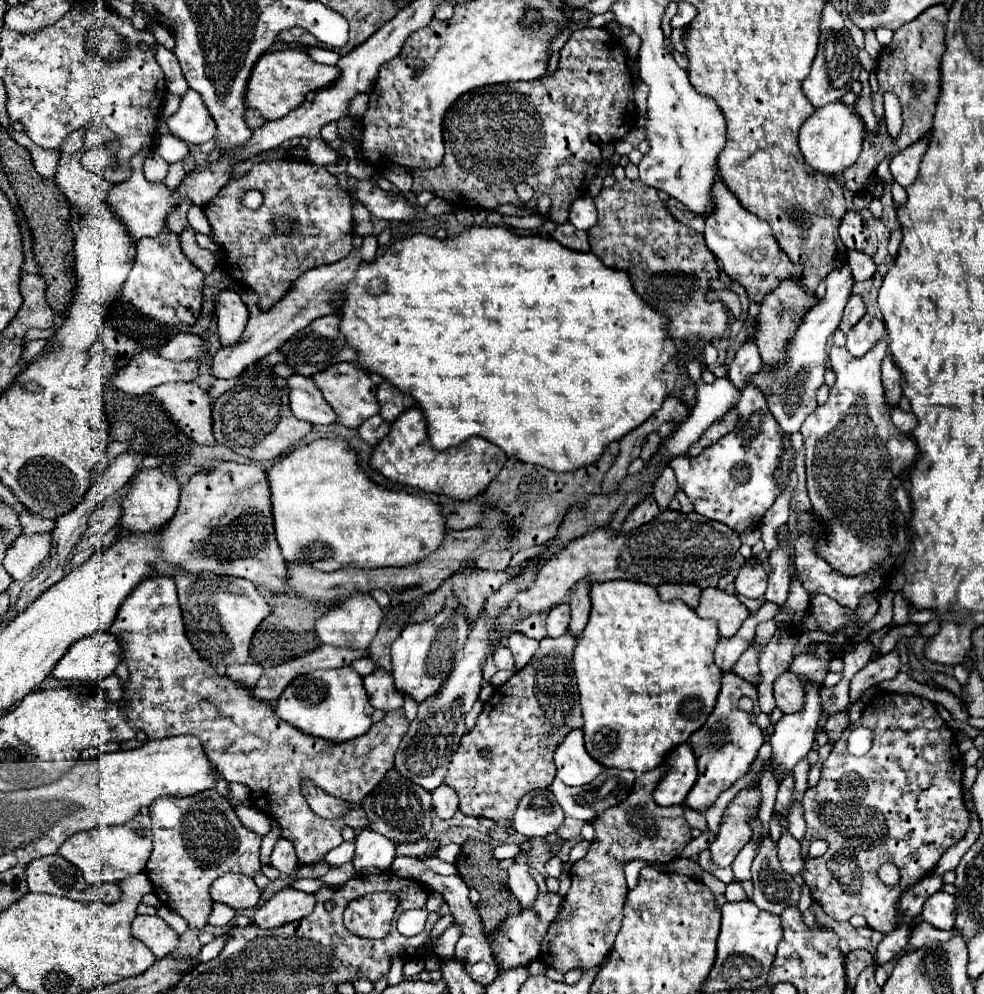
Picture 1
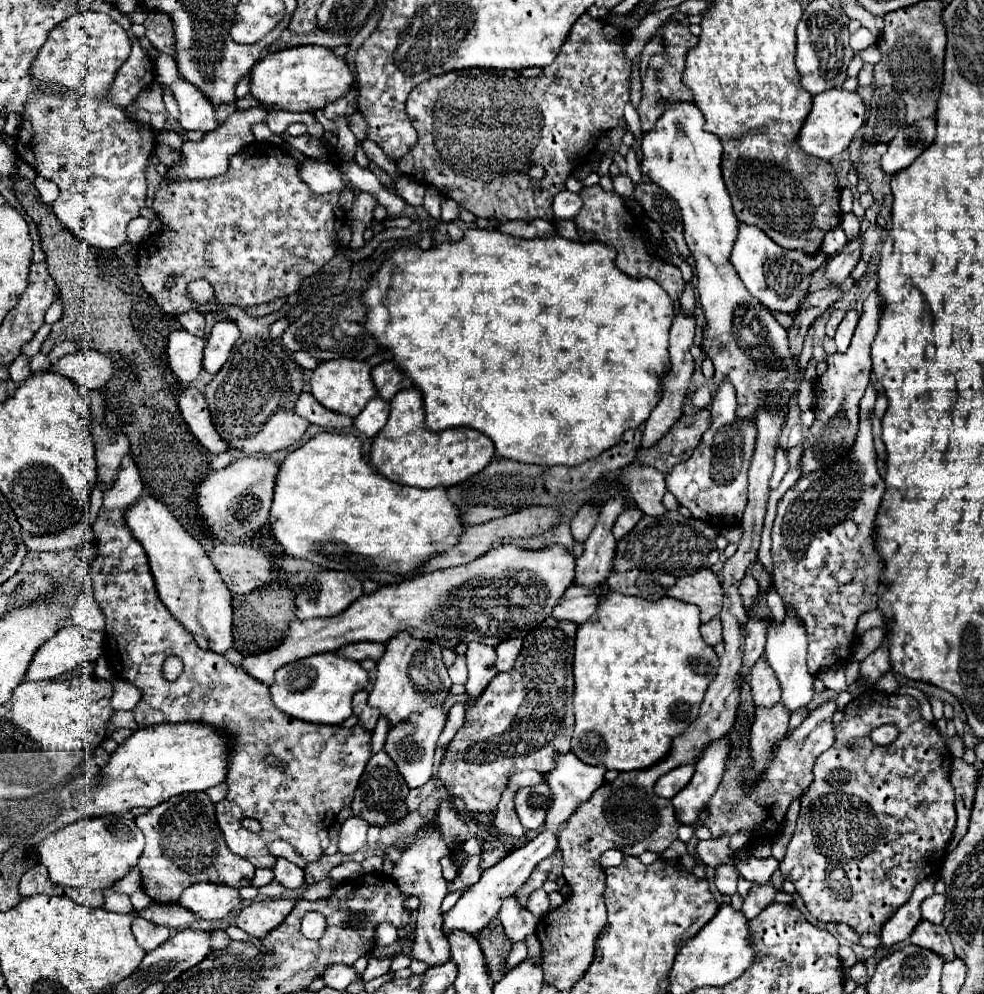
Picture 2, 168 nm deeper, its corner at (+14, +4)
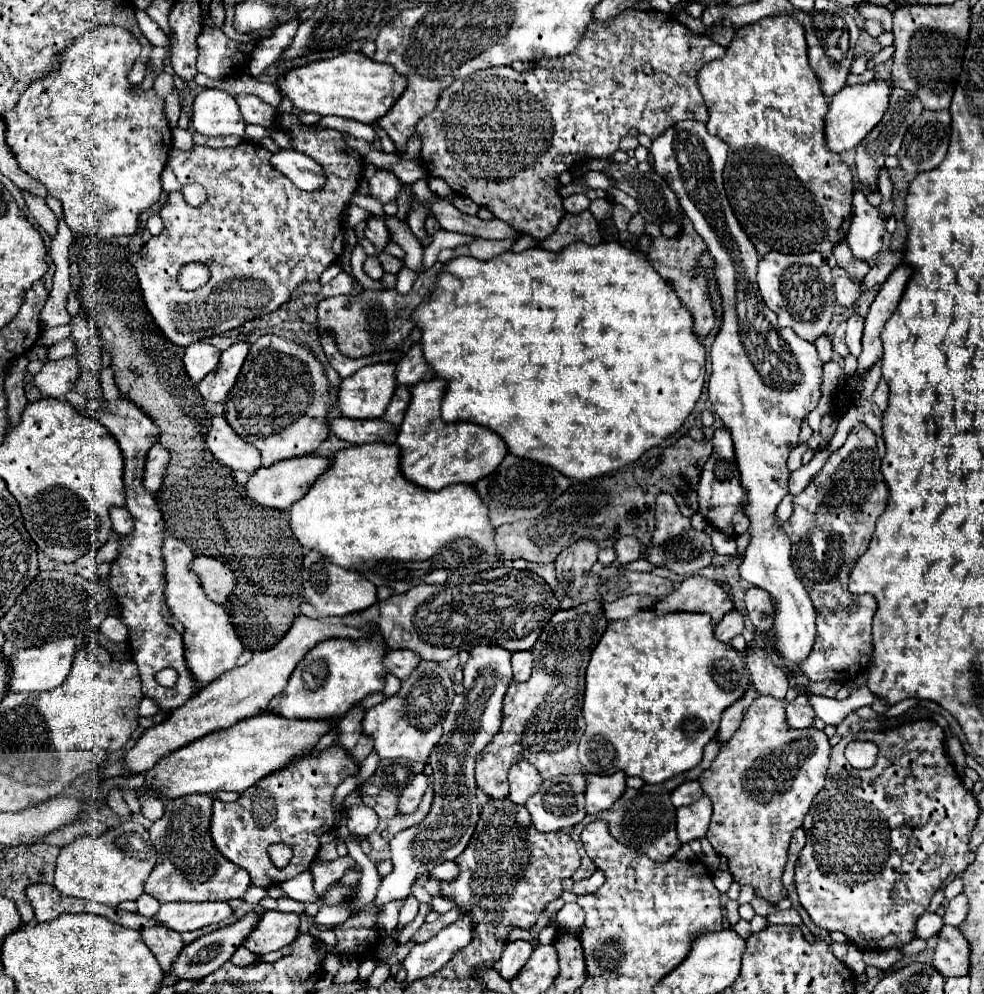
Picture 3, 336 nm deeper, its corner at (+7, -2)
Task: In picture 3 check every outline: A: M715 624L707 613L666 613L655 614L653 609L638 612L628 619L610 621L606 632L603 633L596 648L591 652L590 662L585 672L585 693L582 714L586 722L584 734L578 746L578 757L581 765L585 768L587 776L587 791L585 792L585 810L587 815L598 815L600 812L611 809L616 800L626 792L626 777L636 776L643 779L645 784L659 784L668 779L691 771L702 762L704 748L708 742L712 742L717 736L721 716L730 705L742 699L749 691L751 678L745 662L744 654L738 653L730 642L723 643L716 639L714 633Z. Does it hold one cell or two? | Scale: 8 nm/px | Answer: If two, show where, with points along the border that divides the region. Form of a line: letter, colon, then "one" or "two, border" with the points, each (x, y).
A: two, border (586, 775), (588, 773), (611, 774), (618, 771), (623, 771), (627, 775)

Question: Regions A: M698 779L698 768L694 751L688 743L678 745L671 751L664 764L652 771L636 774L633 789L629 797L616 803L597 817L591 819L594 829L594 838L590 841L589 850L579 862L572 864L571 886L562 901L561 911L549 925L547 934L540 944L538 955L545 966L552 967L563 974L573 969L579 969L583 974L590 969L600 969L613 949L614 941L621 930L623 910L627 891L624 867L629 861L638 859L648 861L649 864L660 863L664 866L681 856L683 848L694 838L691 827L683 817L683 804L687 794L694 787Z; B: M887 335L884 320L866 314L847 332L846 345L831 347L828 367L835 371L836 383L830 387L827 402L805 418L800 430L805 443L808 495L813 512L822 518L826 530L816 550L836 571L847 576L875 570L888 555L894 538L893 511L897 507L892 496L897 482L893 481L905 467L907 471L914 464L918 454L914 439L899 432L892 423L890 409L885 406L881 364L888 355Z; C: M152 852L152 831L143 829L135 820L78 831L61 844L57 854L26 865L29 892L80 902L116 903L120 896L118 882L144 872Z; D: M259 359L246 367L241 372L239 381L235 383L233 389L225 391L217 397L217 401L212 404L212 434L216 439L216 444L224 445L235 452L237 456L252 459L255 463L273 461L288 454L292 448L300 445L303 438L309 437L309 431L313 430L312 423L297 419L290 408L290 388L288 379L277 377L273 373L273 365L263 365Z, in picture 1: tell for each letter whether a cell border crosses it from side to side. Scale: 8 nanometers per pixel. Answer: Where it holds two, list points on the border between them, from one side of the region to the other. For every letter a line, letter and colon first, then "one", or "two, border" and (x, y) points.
A: two, border (664, 764), (669, 767), (665, 776), (656, 785), (653, 798), (661, 805), (682, 805)
B: two, border (886, 339), (880, 339), (860, 356), (852, 354), (844, 345)
C: two, border (57, 854), (68, 860), (88, 884), (117, 882)
D: one

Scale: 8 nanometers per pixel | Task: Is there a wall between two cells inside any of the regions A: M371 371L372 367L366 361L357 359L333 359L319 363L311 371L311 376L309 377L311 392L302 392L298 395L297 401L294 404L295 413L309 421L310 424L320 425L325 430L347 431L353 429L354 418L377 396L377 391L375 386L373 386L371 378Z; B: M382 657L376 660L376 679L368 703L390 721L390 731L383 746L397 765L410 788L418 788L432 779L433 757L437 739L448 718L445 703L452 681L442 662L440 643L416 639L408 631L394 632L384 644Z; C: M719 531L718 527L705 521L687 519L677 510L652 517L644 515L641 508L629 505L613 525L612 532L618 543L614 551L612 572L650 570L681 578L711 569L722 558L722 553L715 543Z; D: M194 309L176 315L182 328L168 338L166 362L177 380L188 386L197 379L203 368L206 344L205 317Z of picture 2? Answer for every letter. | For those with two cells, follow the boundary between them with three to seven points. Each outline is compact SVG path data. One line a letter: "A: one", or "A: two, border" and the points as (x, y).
A: two, border (310, 392), (323, 406), (353, 418)
B: two, border (443, 701), (428, 703), (419, 711), (414, 711), (404, 720), (398, 721), (390, 728)
C: two, border (643, 514), (630, 531), (618, 540)
D: two, border (181, 328), (185, 328), (192, 334), (197, 334), (204, 338)

